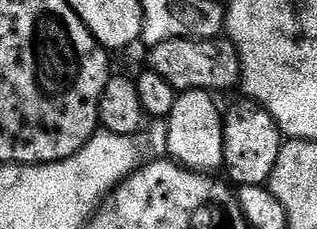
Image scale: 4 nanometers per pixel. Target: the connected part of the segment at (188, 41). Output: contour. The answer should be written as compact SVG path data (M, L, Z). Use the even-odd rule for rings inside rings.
M172 38L164 44L152 47L149 54L150 71L161 74L161 78L165 78L165 82L169 82L176 93L220 94L219 92L227 92L230 88L240 87L243 67L239 61L239 52L226 38Z

